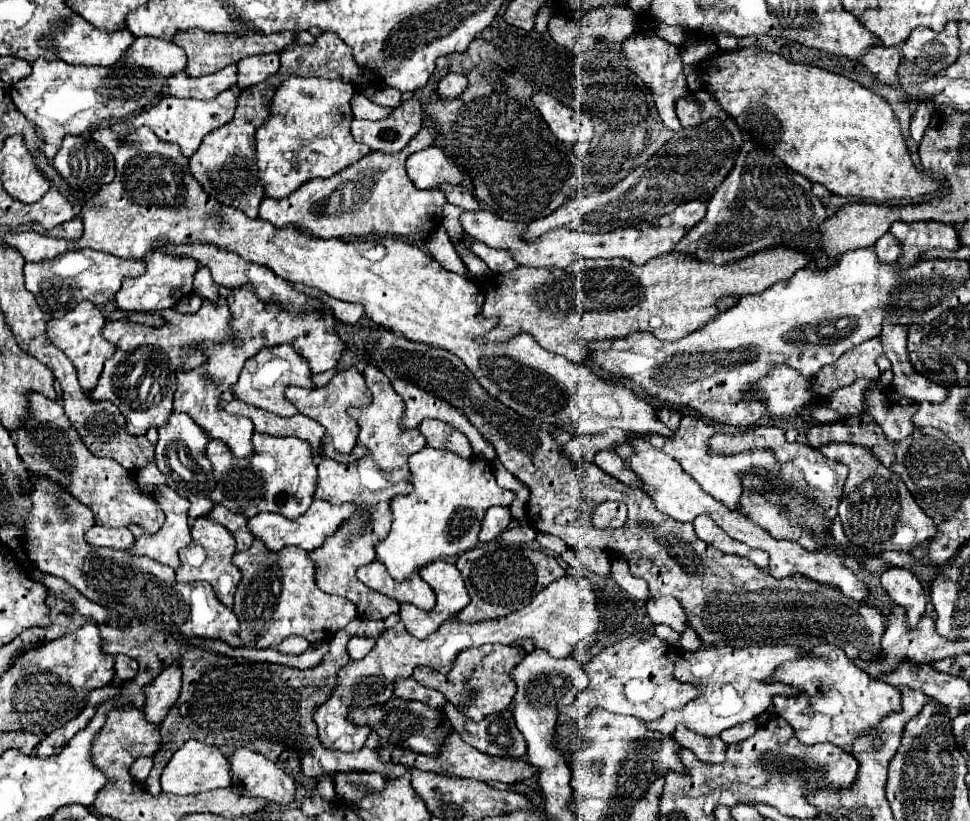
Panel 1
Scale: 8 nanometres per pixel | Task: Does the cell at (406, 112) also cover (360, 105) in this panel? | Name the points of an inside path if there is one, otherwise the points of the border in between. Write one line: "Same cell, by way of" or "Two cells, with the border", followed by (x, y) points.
Two cells, with the border (354, 119), (369, 121), (384, 120), (384, 118), (387, 118), (388, 116), (392, 115), (393, 109)

